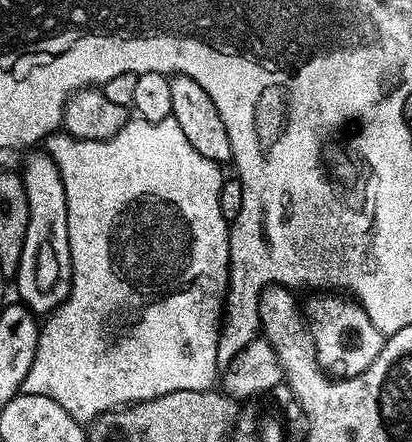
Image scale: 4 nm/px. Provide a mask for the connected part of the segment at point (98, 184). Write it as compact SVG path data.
M172 116L159 122L146 122L142 118L135 117L133 120L127 121L126 125L120 128L120 132L116 132L112 137L105 138L104 140L84 140L83 138L74 138L71 134L65 132L55 132L46 139L44 150L50 156L51 160L55 162L56 168L59 169L60 176L64 180L64 196L68 200L68 244L72 252L72 272L70 273L72 288L70 289L70 295L58 305L57 310L41 323L36 356L32 360L32 368L28 368L28 376L24 376L21 393L48 396L48 400L56 400L56 404L60 404L60 408L64 408L64 412L71 414L78 422L89 424L94 419L99 418L100 415L107 414L109 410L132 406L135 402L152 400L153 398L159 398L165 394L180 392L181 390L211 389L220 378L220 367L216 360L216 352L218 351L218 334L222 331L222 319L226 309L226 290L230 287L231 223L227 222L224 212L220 212L220 188L224 181L224 173L222 174L223 167L219 163L200 156L200 152L196 152L196 148L192 148L192 144L188 144L188 139L184 136L184 131L180 128L180 124L176 124L176 120Z

